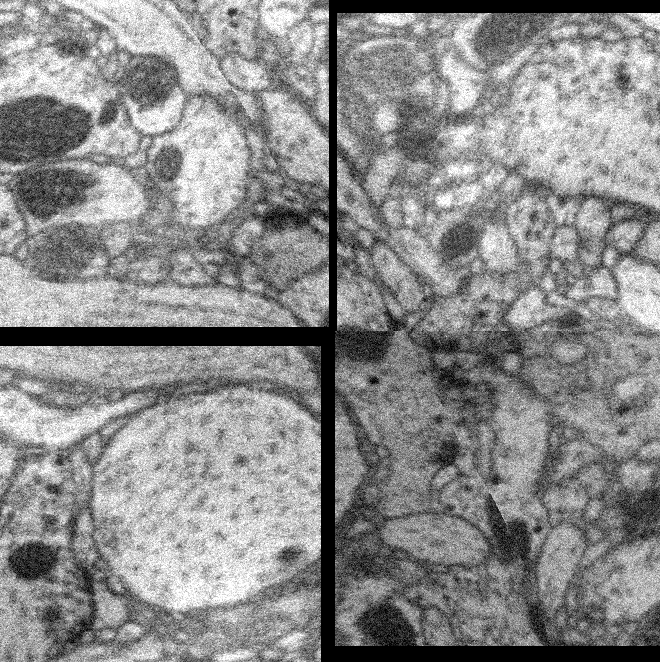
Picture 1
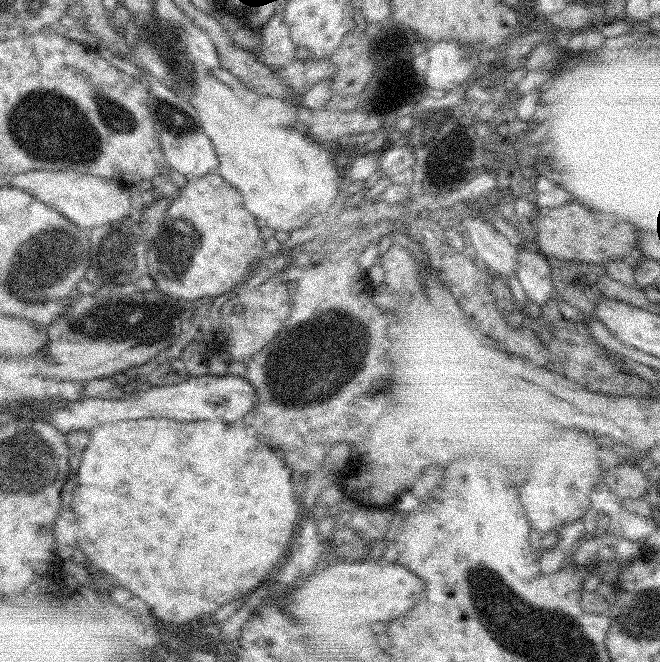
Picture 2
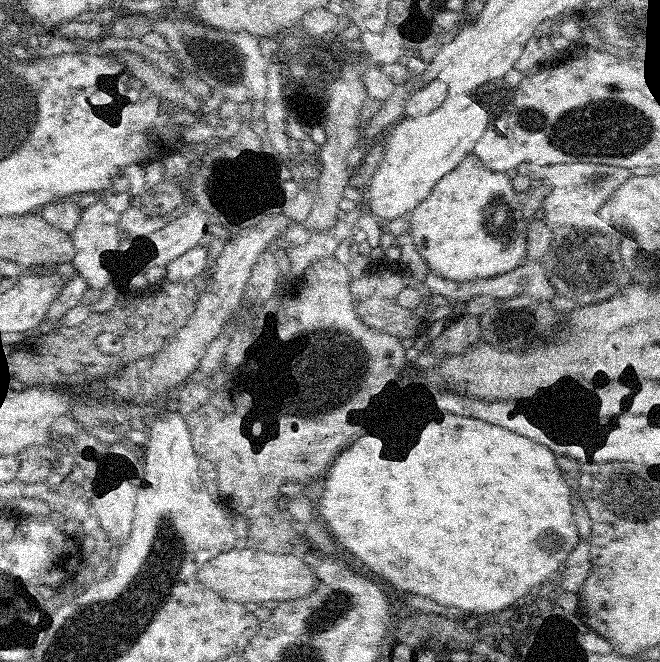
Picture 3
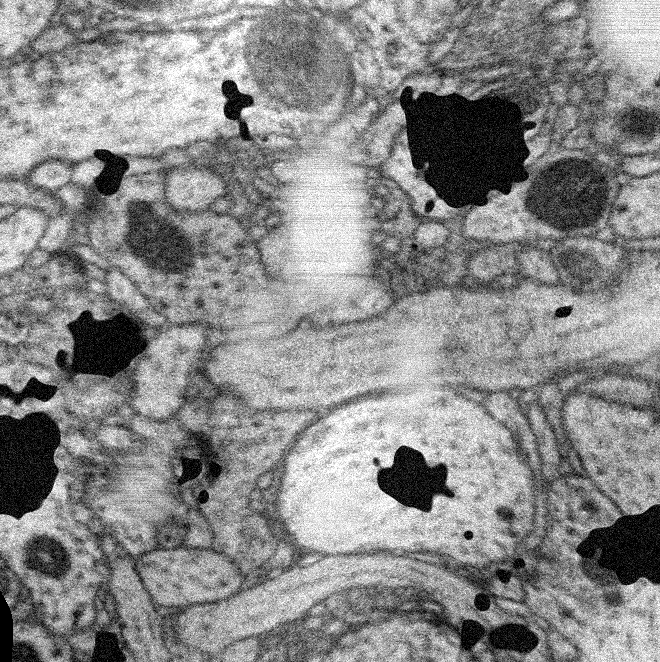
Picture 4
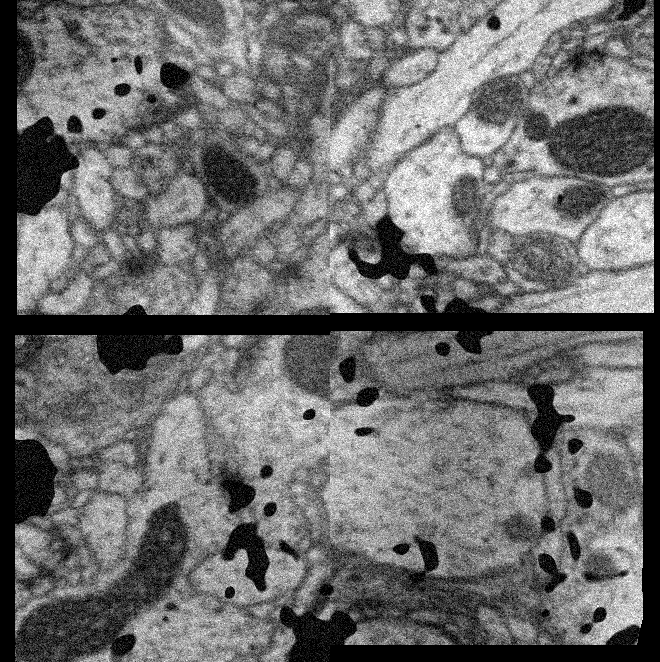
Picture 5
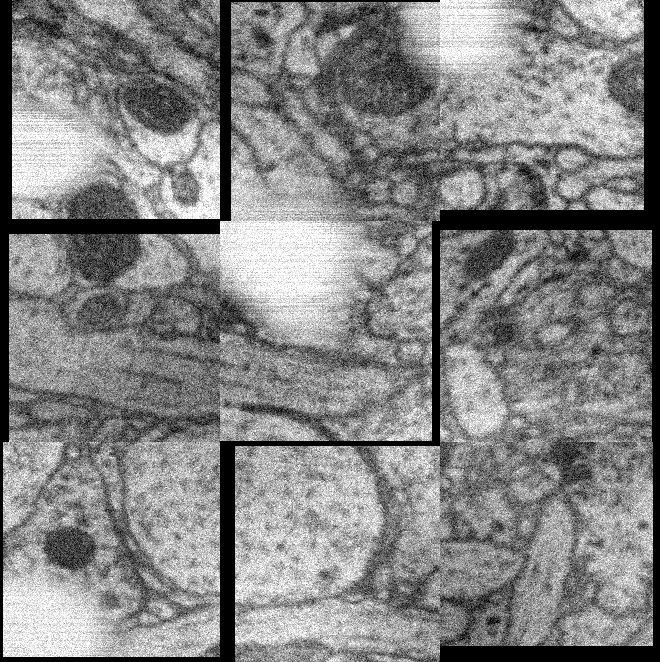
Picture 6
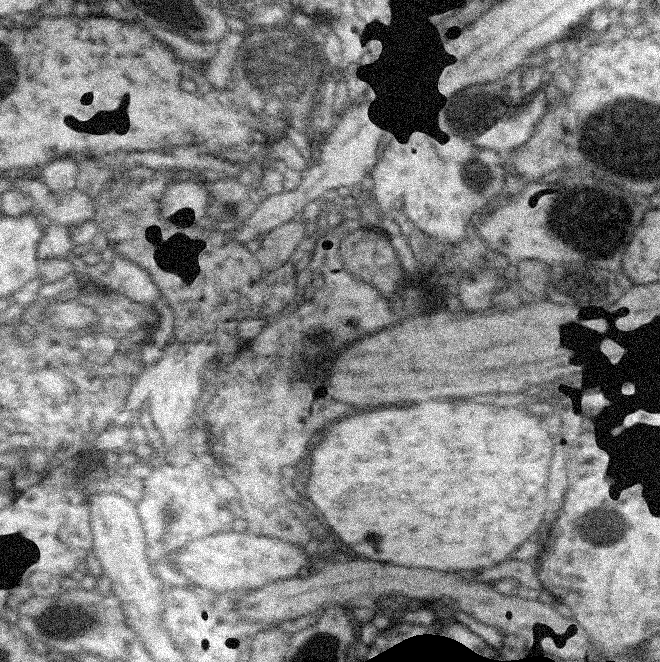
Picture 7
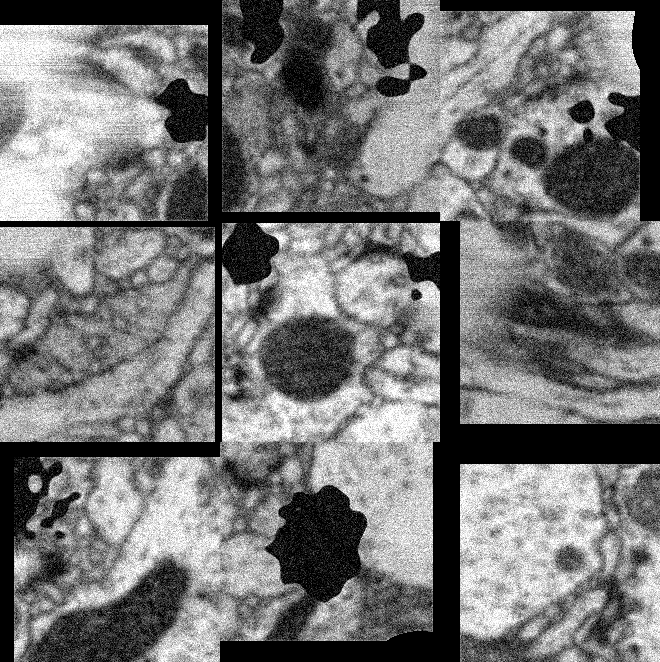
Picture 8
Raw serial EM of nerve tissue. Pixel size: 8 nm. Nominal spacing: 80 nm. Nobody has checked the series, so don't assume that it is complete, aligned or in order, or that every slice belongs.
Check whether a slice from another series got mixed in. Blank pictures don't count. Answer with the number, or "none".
none

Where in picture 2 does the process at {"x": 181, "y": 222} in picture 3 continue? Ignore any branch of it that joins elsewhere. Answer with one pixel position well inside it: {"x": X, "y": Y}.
{"x": 500, "y": 257}

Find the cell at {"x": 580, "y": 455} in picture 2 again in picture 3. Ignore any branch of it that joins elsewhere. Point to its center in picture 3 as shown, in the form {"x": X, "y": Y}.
{"x": 114, "y": 499}

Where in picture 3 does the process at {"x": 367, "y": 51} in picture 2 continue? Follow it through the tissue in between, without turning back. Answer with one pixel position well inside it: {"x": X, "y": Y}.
{"x": 347, "y": 95}

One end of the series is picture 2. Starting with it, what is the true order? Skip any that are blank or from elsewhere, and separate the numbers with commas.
2, 8, 3, 5, 1, 7, 6, 4

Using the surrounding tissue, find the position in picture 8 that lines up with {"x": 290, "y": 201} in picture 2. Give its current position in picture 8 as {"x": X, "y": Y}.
{"x": 386, "y": 179}

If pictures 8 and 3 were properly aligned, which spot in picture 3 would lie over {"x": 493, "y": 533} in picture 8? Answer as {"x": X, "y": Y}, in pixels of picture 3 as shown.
{"x": 486, "y": 517}

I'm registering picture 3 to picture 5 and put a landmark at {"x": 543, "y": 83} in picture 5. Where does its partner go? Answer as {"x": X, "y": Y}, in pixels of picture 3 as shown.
{"x": 531, "y": 80}

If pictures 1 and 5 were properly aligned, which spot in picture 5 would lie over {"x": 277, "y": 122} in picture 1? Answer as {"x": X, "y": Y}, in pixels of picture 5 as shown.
{"x": 380, "y": 115}

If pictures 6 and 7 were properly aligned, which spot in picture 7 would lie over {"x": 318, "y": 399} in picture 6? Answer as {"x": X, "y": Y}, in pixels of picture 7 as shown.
{"x": 336, "y": 386}

